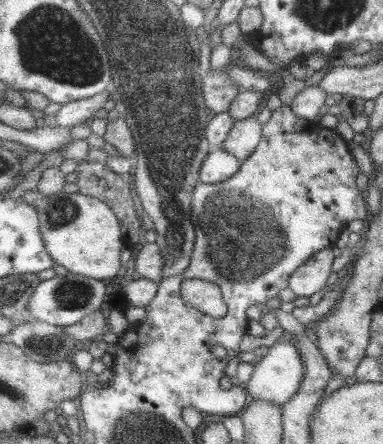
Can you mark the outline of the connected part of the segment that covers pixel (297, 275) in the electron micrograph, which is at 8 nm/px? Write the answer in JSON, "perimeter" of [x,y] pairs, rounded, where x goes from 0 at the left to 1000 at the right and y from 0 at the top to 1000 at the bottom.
{"perimeter":[[[869,554],[822,568],[760,617],[755,651],[765,653],[781,680],[796,680],[817,660],[838,655],[854,637],[872,631],[864,597],[880,572]]]}

